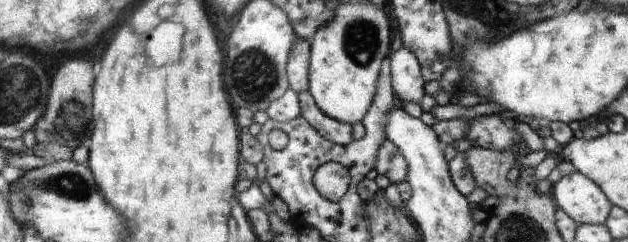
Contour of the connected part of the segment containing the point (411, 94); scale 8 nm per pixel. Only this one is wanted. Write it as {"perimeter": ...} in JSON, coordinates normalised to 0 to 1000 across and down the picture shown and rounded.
{"perimeter":[[[643,190],[623,223],[619,252],[623,347],[634,393],[634,421],[669,421],[677,393],[675,347],[670,306],[669,256],[658,215]]]}

